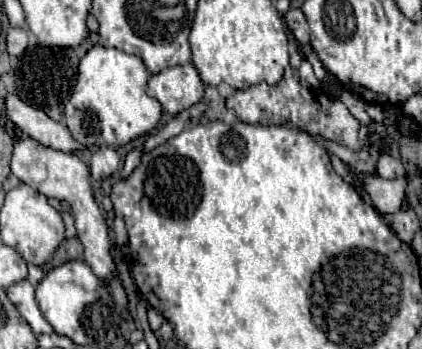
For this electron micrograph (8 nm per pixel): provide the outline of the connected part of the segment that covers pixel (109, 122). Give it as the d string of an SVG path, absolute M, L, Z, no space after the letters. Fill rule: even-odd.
M95 44L93 48L89 48L89 52L79 62L77 86L75 86L69 102L65 104L65 112L63 112L65 126L69 128L71 136L85 148L99 148L99 146L123 146L123 144L131 142L133 138L139 138L139 136L155 130L161 120L163 108L155 98L147 96L147 92L145 92L147 80L149 80L149 72L145 70L145 64L141 58L119 52L115 48L103 48L101 44Z

